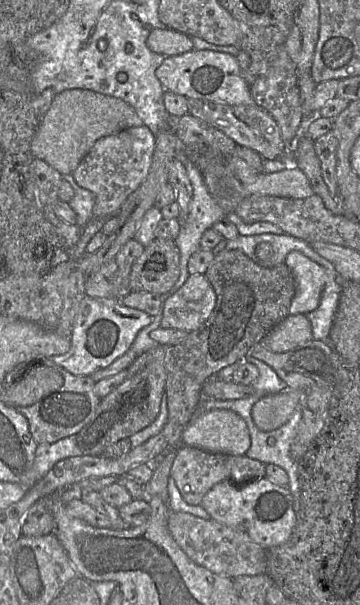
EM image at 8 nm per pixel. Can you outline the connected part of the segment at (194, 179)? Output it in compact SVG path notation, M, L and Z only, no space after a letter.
M183 143L179 160L185 166L193 186L189 213L186 219L182 221L179 234L175 238L175 243L180 252L180 267L188 267L192 255L201 249L200 239L202 234L208 228L212 228L217 221L226 217L226 213L209 193L202 172L186 155Z

